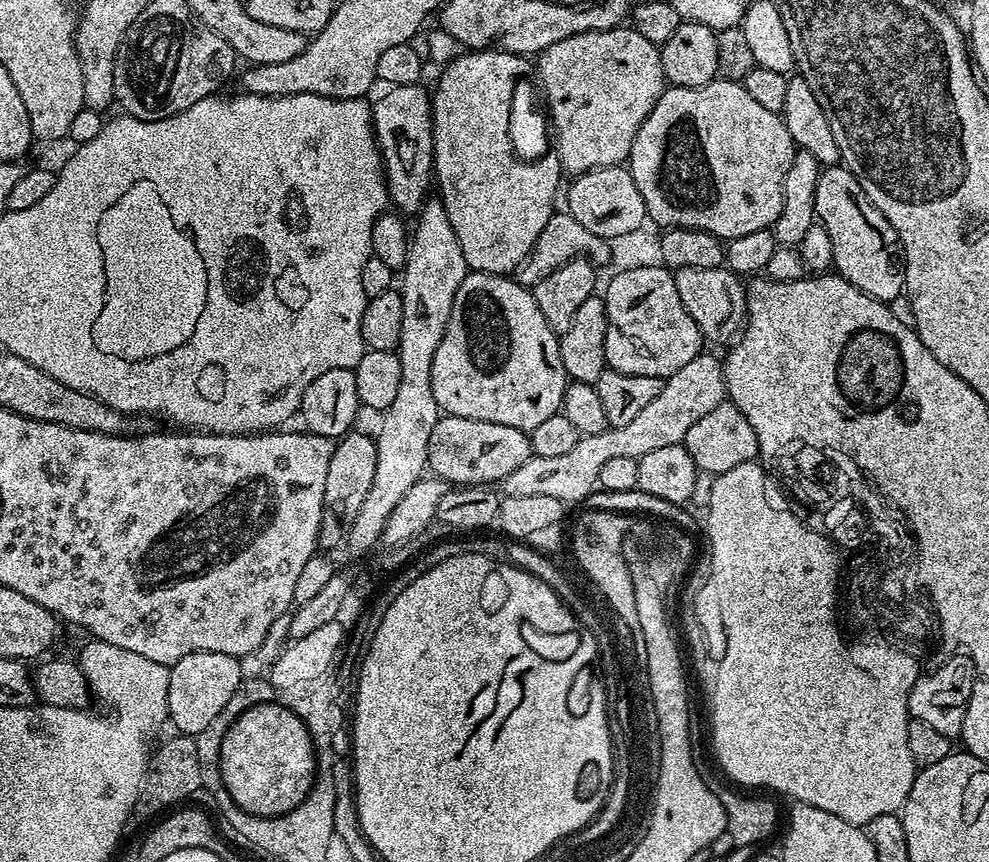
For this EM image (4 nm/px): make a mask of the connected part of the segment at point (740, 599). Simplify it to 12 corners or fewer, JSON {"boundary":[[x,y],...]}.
{"boundary":[[743,464],[706,544],[723,775],[866,826],[922,670],[824,636],[824,540]]}

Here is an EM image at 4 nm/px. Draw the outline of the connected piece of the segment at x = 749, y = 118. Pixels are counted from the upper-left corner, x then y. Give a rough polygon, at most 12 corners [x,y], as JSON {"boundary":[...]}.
{"boundary":[[743,83],[665,87],[626,167],[651,223],[775,225],[797,150]]}

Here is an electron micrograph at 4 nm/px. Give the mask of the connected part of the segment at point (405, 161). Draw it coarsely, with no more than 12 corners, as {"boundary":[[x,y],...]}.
{"boundary":[[391,86],[372,104],[388,199],[420,211],[433,183],[432,98]]}

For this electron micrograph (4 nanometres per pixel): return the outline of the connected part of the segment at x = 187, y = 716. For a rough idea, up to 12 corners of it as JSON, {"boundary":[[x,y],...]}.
{"boundary":[[186,654],[168,668],[168,720],[208,732],[238,690],[241,661]]}

